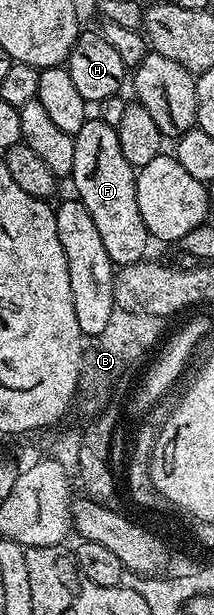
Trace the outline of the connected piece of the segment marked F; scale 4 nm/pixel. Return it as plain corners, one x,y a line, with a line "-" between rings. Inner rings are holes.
87,119
85,126
81,126
74,137
73,170
69,177
70,183
75,183
74,195
93,217
105,246
105,254
109,254
112,265
135,264
148,255
147,240
149,241
141,209
137,207
136,169
125,162
125,154
121,154
121,142
117,142
115,128
103,120

